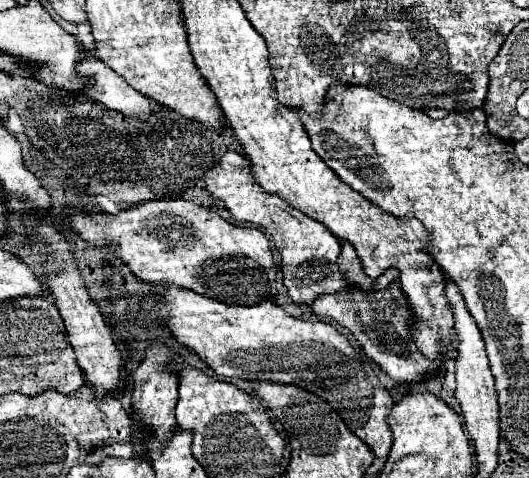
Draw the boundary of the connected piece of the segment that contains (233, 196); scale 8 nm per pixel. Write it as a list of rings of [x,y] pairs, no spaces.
[[[232,148],[224,150],[218,162],[210,162],[208,176],[204,178],[204,188],[212,198],[226,202],[226,210],[232,214],[234,220],[256,224],[264,228],[264,232],[270,234],[270,238],[274,238],[274,244],[282,256],[282,274],[286,282],[284,286],[292,302],[310,304],[318,296],[332,294],[346,286],[344,276],[340,274],[340,268],[336,262],[340,254],[340,240],[330,230],[326,230],[320,222],[292,208],[280,196],[266,192],[250,172],[250,162],[244,154]]]

